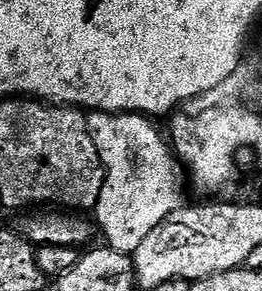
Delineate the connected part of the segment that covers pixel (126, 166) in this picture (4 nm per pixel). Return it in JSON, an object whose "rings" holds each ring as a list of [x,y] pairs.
{"rings":[[[94,111],[87,115],[93,143],[97,146],[98,156],[101,157],[104,168],[103,189],[98,205],[94,208],[96,224],[101,225],[112,250],[123,254],[133,255],[141,243],[147,239],[160,224],[167,221],[171,214],[182,208],[181,189],[186,186],[186,178],[182,164],[176,157],[172,146],[164,139],[159,139],[159,131],[154,127],[154,122],[147,120],[142,115],[113,115],[107,112]]]}

